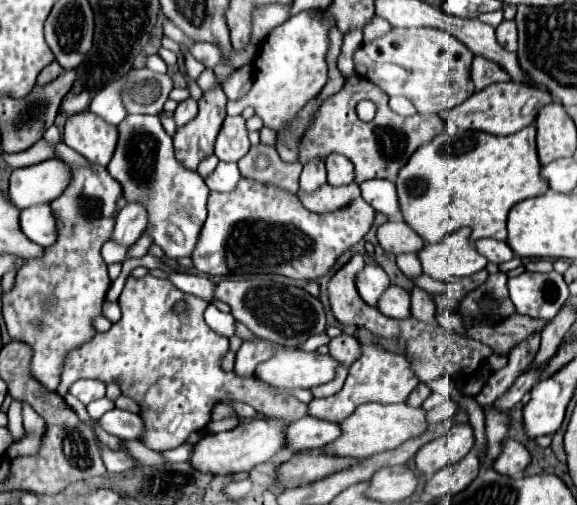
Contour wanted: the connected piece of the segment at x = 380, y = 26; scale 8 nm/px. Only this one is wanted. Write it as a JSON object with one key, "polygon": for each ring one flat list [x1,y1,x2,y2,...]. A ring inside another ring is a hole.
{"polygon":[[374,17,372,23,366,25,366,29,364,29,364,41,372,41,372,39,380,37,382,33,388,33,390,29,392,29,392,27,390,27,388,21,384,21,384,19,380,19,380,17]]}

